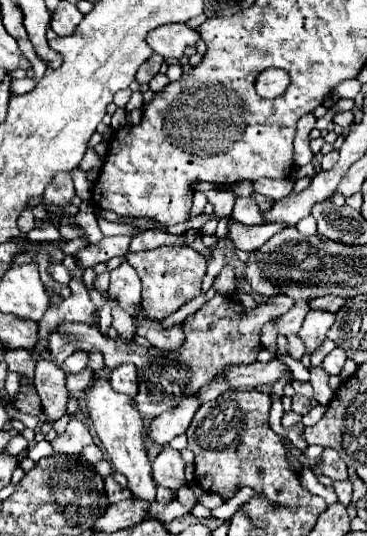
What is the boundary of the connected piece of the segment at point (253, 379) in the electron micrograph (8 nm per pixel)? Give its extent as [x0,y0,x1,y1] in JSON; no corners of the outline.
[223,359,295,389]

